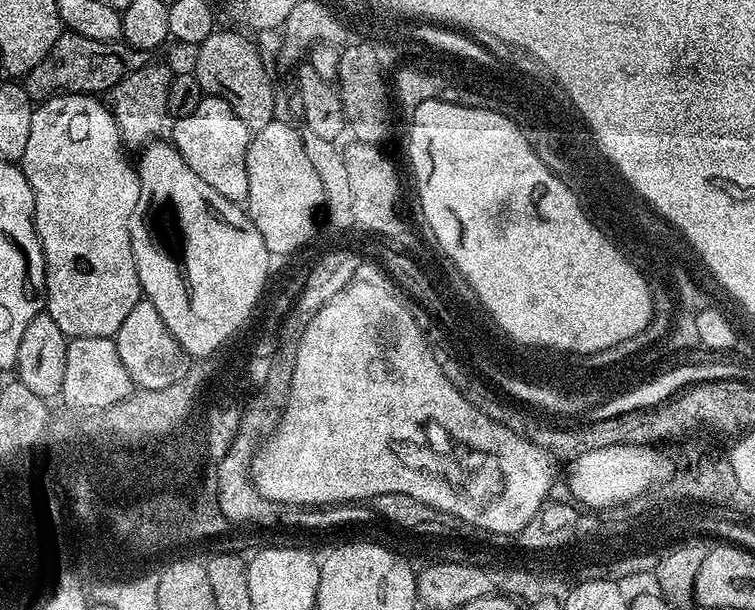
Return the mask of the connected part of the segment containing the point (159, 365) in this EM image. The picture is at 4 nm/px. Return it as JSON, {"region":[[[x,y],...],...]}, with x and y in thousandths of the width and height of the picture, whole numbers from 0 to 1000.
{"region":[[[188,489],[177,508],[172,508],[162,534],[156,534],[151,556],[156,580],[162,585],[162,600],[167,600],[167,613],[172,613],[172,620],[185,634],[208,639],[229,631],[249,603],[244,572],[225,548],[220,528],[215,528],[215,515],[209,515],[209,508],[204,508],[193,489]]]}

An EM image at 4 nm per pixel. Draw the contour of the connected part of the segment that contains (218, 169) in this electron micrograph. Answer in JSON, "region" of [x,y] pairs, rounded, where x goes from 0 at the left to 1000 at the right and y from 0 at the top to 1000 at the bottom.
{"region":[[[272,156],[262,167],[257,187],[237,192],[226,210],[226,234],[241,252],[246,272],[252,272],[252,279],[257,279],[257,285],[262,285],[262,292],[268,292],[273,305],[283,305],[283,311],[289,311],[289,318],[294,318],[301,328],[327,330],[326,246],[331,213],[298,164]]]}

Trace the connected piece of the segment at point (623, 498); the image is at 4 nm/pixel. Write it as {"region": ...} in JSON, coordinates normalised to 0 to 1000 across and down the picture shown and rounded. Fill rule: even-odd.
{"region":[[[825,728],[823,734],[781,738],[759,749],[750,782],[758,789],[760,807],[784,826],[819,828],[832,823],[837,810],[852,808],[875,792],[885,767],[883,752],[860,728]]]}

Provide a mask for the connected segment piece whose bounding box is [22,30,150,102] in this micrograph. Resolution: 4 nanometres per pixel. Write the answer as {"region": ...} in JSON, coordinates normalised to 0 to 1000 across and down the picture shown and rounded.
{"region":[[[85,49],[81,51],[77,69],[66,75],[66,89],[61,89],[61,95],[56,95],[56,102],[50,102],[50,108],[45,108],[45,115],[30,126],[29,136],[37,159],[45,167],[87,151],[143,154],[151,141],[156,141],[156,134],[162,134],[162,128],[189,111],[197,98],[197,87],[185,85],[159,66],[125,69],[125,62],[109,62],[109,56]]]}

